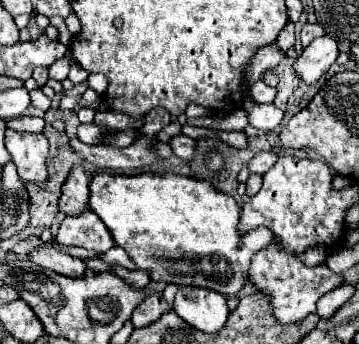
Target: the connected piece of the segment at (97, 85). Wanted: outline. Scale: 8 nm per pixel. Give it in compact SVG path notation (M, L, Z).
M91 73L87 78L87 83L90 88L97 92L99 96L102 97L102 94L106 91L108 86L107 78L101 73Z

